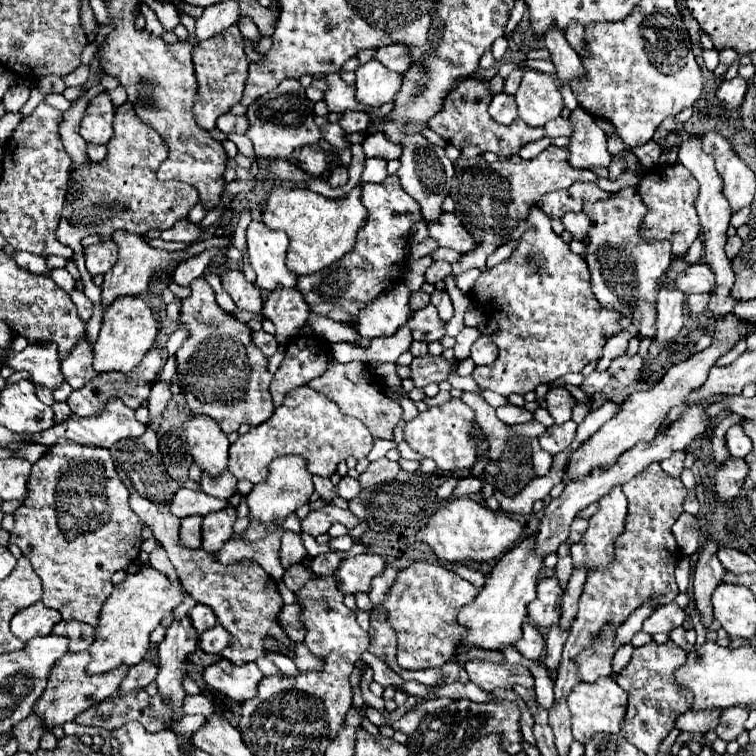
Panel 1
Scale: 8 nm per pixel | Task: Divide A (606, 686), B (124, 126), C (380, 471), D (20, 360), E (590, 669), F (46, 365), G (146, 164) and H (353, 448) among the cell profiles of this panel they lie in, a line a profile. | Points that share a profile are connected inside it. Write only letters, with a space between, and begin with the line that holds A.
A
B G
C
D F
E
H

